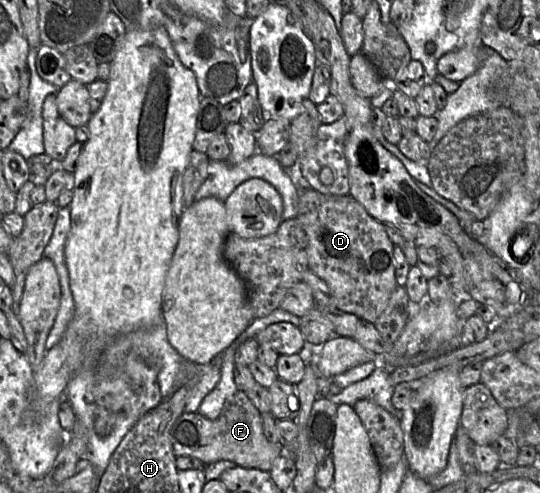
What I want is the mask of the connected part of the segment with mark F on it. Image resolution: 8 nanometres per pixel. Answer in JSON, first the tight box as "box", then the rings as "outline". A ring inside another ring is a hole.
{"box":[170,391,284,472],"outline":[[[237,391],[226,400],[215,420],[198,412],[183,412],[170,429],[170,439],[176,457],[194,457],[205,465],[226,460],[244,468],[269,472],[274,460],[284,453],[281,445],[273,444],[266,438],[261,413],[243,391]]]}

